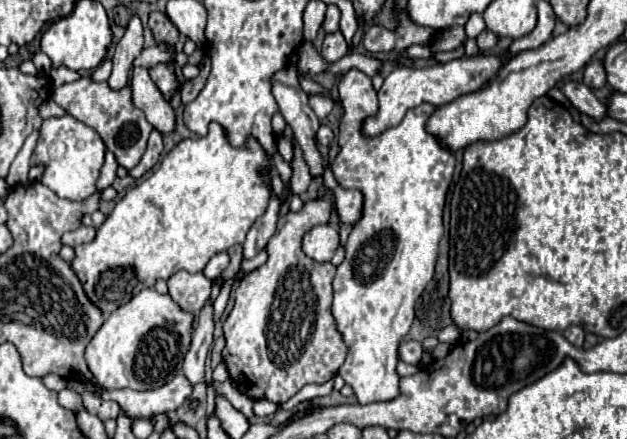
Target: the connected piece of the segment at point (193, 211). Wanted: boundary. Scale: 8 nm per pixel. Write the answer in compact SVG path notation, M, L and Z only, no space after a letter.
M216 122L210 124L208 136L182 140L164 156L160 166L142 184L126 192L98 228L96 238L74 248L70 266L80 278L88 300L102 310L104 318L108 318L120 304L130 302L142 288L154 288L156 280L168 280L182 268L188 272L202 272L214 254L224 252L234 244L242 244L250 226L268 206L270 176L266 174L266 168L266 154L254 138L250 138L244 148L232 148L226 142L224 130Z

